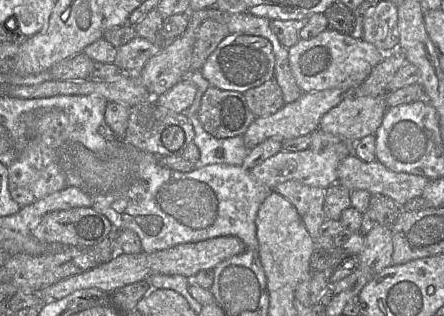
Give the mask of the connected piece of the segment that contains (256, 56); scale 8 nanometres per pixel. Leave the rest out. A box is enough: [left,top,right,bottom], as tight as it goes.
[200,33,275,93]

